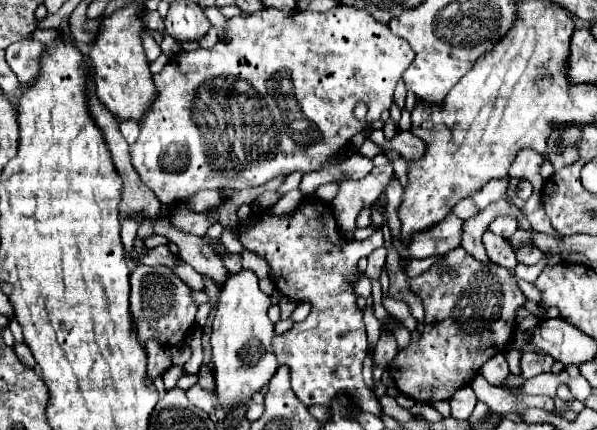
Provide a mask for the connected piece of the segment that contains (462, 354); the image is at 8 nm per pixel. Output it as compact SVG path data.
M463 247L449 251L447 255L439 257L425 273L409 279L409 289L421 299L425 307L425 329L421 331L419 339L409 343L411 347L397 351L395 359L389 363L389 373L397 389L417 403L449 401L457 389L471 383L489 357L509 351L509 337L515 329L515 309L525 303L525 295L517 287L517 281L509 269L499 267L497 263L485 265L473 259Z

